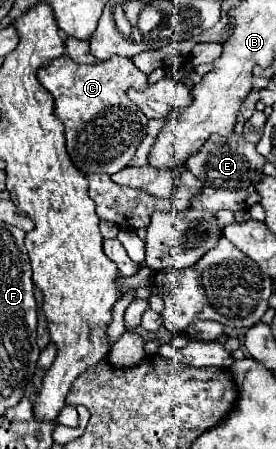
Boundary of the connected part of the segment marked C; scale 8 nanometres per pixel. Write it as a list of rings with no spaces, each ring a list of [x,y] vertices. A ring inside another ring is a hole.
[[[64,54],[60,58],[50,60],[50,64],[42,66],[38,70],[38,80],[54,96],[56,116],[66,126],[68,154],[84,174],[94,174],[94,172],[114,174],[134,158],[136,148],[146,136],[146,122],[144,118],[140,120],[136,118],[136,114],[132,118],[130,114],[130,124],[128,124],[128,112],[120,116],[120,112],[114,108],[114,106],[136,106],[132,104],[132,100],[128,100],[126,90],[128,88],[144,90],[148,86],[146,74],[140,72],[130,58],[112,56],[110,60],[96,62],[96,64],[78,64]],[[114,126],[118,128],[114,130]]]

